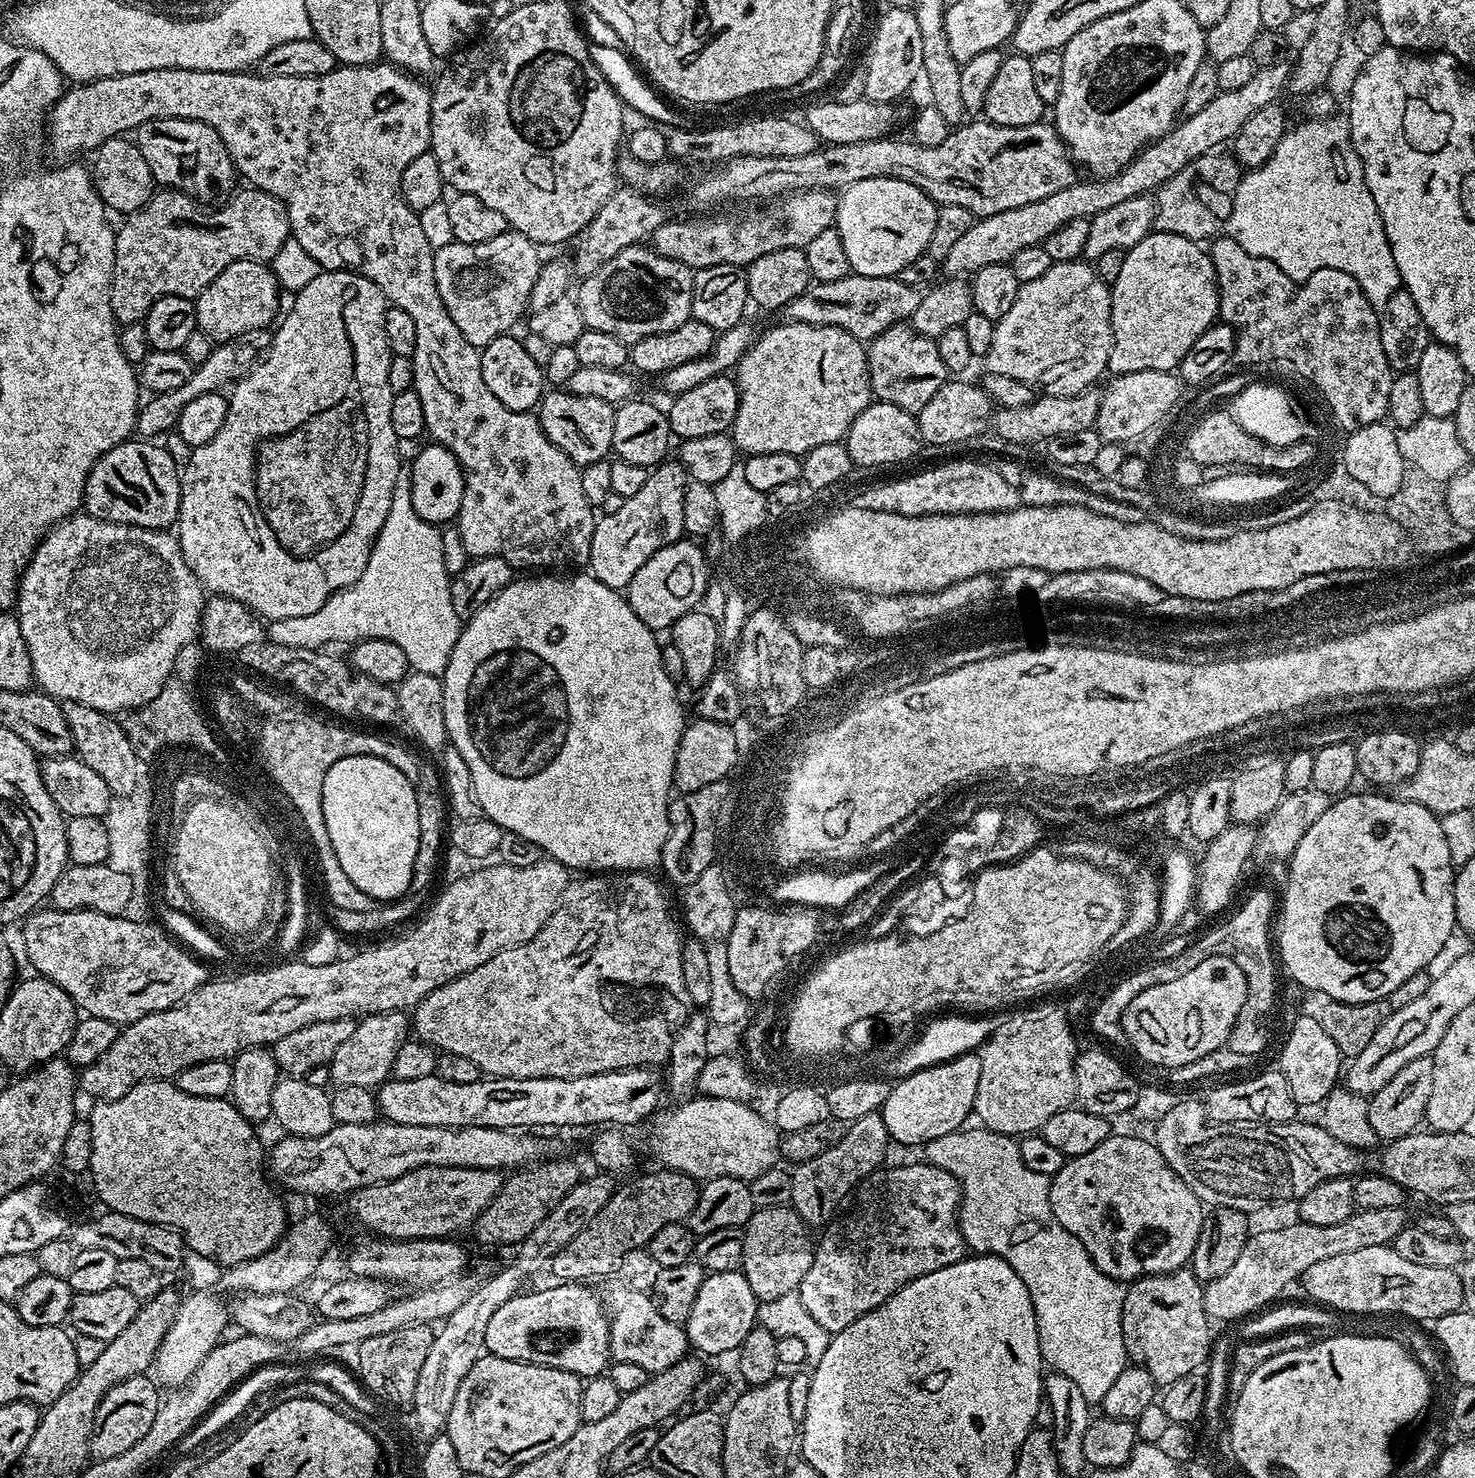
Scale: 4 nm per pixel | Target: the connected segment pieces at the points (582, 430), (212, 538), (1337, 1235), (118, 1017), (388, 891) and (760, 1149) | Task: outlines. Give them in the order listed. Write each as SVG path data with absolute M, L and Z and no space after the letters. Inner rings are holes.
M563 390L545 391L538 405L540 425L546 438L550 438L550 442L554 442L554 446L558 446L558 450L565 452L578 466L598 462L612 452L615 413L614 405L602 402L602 398L580 398L578 394Z
M322 270L316 275L314 282L306 282L304 289L295 293L293 300L296 301L293 302L292 309L288 313L286 313L287 311L283 313L284 321L282 321L282 316L279 323L275 325L276 333L270 336L270 343L267 345L262 359L253 367L252 371L245 374L241 380L237 380L231 389L228 396L228 413L226 422L222 422L222 430L218 430L218 434L214 434L214 438L210 438L210 442L191 449L187 453L188 461L185 464L183 461L180 473L180 515L178 517L180 532L178 531L178 539L186 566L198 577L209 593L240 600L258 617L268 622L282 618L302 618L306 614L314 614L314 610L319 610L324 605L326 598L330 598L336 592L341 592L354 582L358 582L358 578L362 578L362 570L366 570L368 561L364 554L364 548L356 548L358 550L356 552L356 550L348 550L348 546L336 546L332 550L326 550L324 554L320 554L314 560L294 564L294 580L290 580L290 584L288 584L288 546L294 550L300 550L300 552L308 550L314 544L318 544L326 538L332 538L336 532L340 532L346 526L350 512L354 508L354 502L356 502L366 454L368 454L368 462L390 462L388 470L394 470L394 464L402 464L402 454L396 449L398 441L394 434L394 426L390 426L390 402L393 393L390 390L389 371L393 354L386 342L386 310L389 305L384 299L382 290L378 290L378 286L374 286L374 282L370 282L370 278L360 276L356 272ZM290 454L292 454L292 502L274 500L270 494L274 494L278 490L278 476L290 476ZM338 494L344 496L344 510L342 510L344 518L342 516L338 518L338 502L336 502ZM294 506L304 508L304 516L312 510L310 516L320 518L320 522L314 522L310 530L306 528L302 532L302 524L298 524L298 526L290 524L290 520L286 518L286 514L292 512Z
M1386 1208L1383 1210L1359 1209L1352 1213L1346 1222L1338 1222L1335 1226L1314 1226L1303 1222L1288 1224L1285 1228L1268 1228L1265 1232L1253 1231L1248 1237L1246 1246L1242 1246L1242 1254L1238 1254L1238 1262L1222 1274L1222 1278L1214 1278L1204 1284L1204 1310L1213 1321L1234 1320L1240 1322L1261 1310L1267 1309L1273 1303L1272 1299L1283 1290L1287 1284L1301 1279L1314 1262L1322 1262L1326 1258L1334 1258L1334 1254L1350 1254L1354 1250L1366 1250L1366 1246L1388 1246L1396 1239L1403 1228L1409 1227L1407 1211L1404 1208Z
M51 906L41 907L39 910L27 915L22 921L24 936L26 942L27 963L33 964L35 971L46 977L48 980L53 980L58 986L62 986L62 990L66 990L66 994L70 994L70 998L76 1003L77 1009L84 1016L93 1016L94 1018L102 1018L108 1021L113 1026L127 1026L134 1023L138 1018L146 1018L146 1014L154 1014L158 1010L166 1010L170 1006L179 1004L185 1000L189 994L201 984L209 979L210 973L203 968L205 965L191 951L185 950L163 927L155 928L152 924L143 924L140 920L128 920L127 915L111 916L110 914L102 914L94 910L58 910ZM144 991L141 996L128 996L128 992Z
M351 756L350 758L342 758L340 761L334 762L334 766L330 766L330 770L326 770L326 778L322 782L322 814L326 818L326 830L330 834L330 842L338 854L338 862L346 870L346 878L350 878L350 882L354 882L354 886L358 886L358 890L368 892L370 898L374 898L377 902L399 900L402 894L409 891L410 869L414 866L418 841L415 792L416 788L410 786L406 774L394 770L394 766L390 766L390 762L386 762L377 756Z
M713 1096L677 1103L673 1107L673 1112L668 1112L665 1116L657 1115L651 1121L652 1137L649 1138L648 1144L652 1147L653 1154L664 1163L661 1165L665 1169L685 1172L688 1176L696 1177L700 1182L711 1180L714 1176L733 1176L747 1182L752 1177L762 1174L762 1170L777 1167L781 1159L781 1133L767 1115L759 1116L752 1107L751 1103L743 1100L723 1100Z

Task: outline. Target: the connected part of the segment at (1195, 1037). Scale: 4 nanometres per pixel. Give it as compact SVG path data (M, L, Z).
M1224 956L1207 958L1206 962L1199 963L1194 970L1179 975L1177 979L1143 990L1130 1002L1121 1018L1128 1039L1127 1047L1136 1051L1146 1064L1160 1068L1186 1066L1227 1045L1238 1010L1242 1010L1242 1002L1246 1002L1246 974L1242 974L1238 962Z

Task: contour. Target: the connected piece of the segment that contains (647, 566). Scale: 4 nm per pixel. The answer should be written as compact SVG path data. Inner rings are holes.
M681 538L667 544L658 554L654 554L630 578L626 589L628 605L653 630L671 629L678 618L682 618L697 607L708 588L708 560L699 548L699 543Z

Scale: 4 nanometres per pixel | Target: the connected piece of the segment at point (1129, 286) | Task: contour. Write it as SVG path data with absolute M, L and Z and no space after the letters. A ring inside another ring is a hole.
M1149 232L1142 242L1124 253L1122 271L1110 285L1112 296L1113 344L1109 352L1107 371L1124 376L1138 370L1162 370L1171 372L1179 369L1186 350L1202 338L1211 324L1217 323L1220 310L1220 291L1216 285L1216 275L1211 255L1204 252L1197 241L1179 236L1173 232Z

